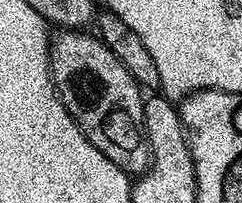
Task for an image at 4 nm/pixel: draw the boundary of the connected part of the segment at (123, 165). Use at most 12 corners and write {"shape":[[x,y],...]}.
{"shape":[[99,35],[50,40],[51,83],[88,141],[147,172],[146,96]]}

